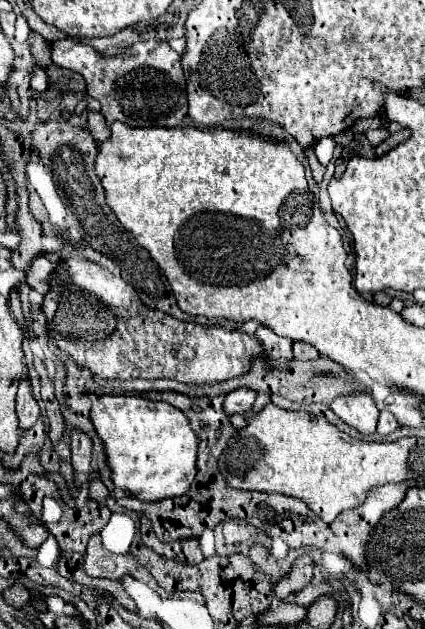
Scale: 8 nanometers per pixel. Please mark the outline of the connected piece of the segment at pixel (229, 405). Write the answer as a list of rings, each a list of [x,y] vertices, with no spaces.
[[[245,387],[235,389],[235,391],[231,391],[231,393],[227,393],[227,395],[225,395],[223,411],[225,411],[227,415],[245,413],[245,411],[249,411],[249,409],[251,409],[251,405],[253,405],[255,397],[257,397],[257,393],[253,393],[251,389],[245,389]]]

